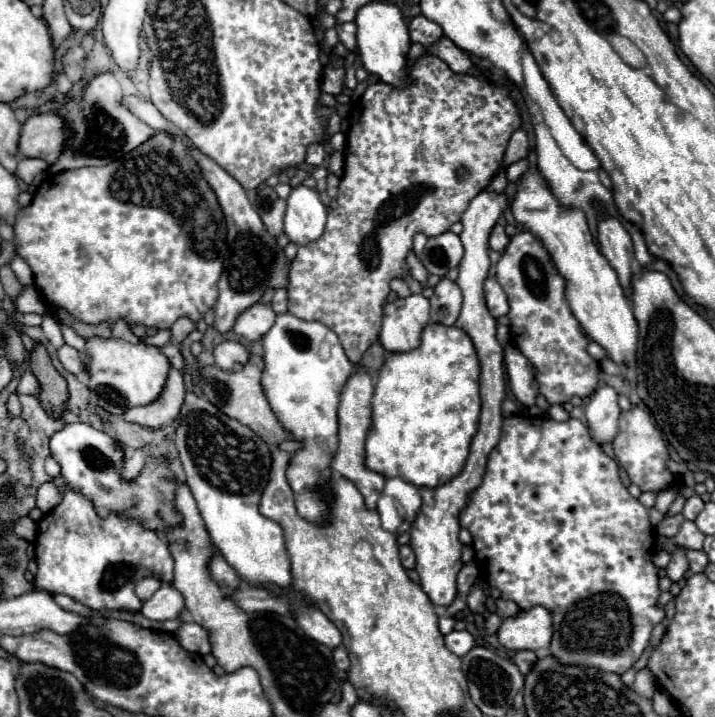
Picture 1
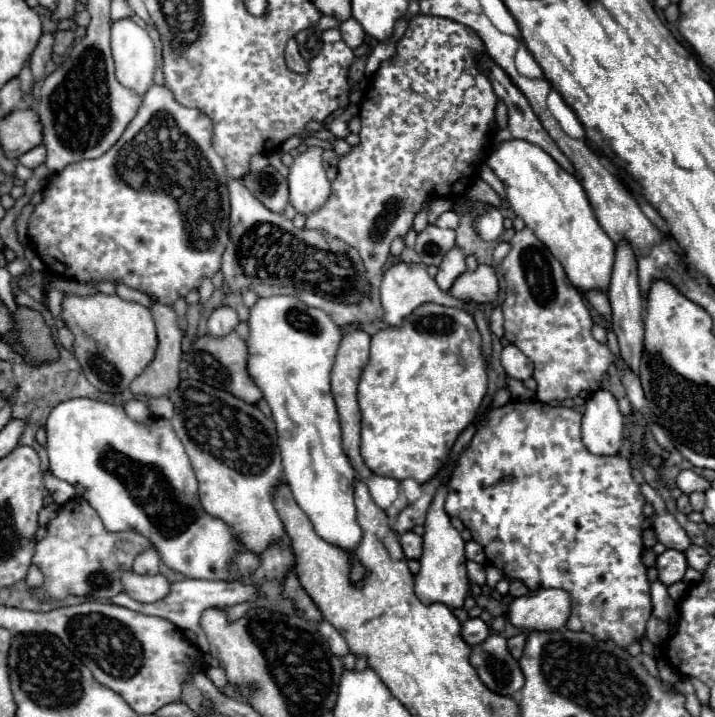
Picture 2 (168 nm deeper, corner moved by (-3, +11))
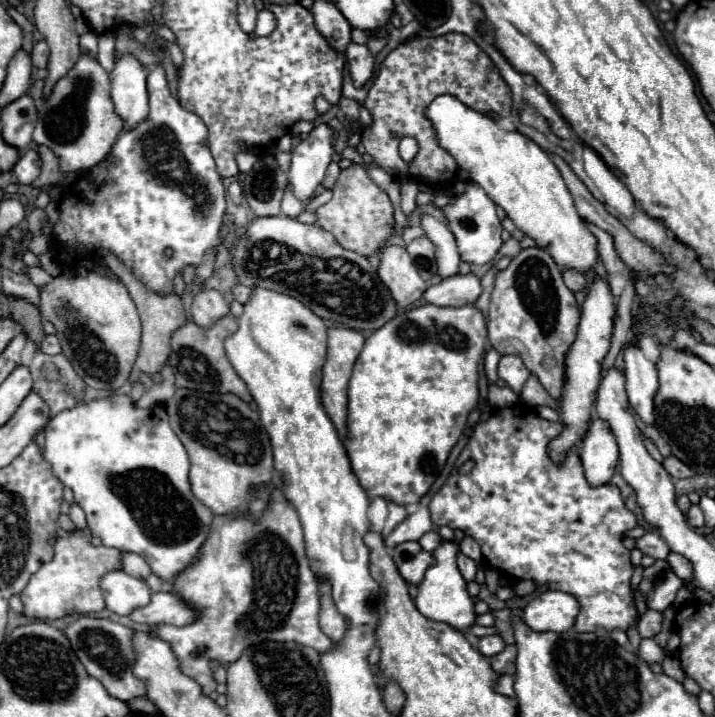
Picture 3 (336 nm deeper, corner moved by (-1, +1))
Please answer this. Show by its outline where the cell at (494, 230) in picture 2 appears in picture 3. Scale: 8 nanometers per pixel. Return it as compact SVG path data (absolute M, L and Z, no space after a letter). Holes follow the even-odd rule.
M468 183L466 193L464 195L458 195L454 199L454 203L448 205L448 207L444 207L442 211L446 213L450 231L456 237L458 251L460 251L462 261L476 263L476 265L490 263L494 259L494 255L498 253L500 245L502 245L502 239L500 239L502 225L500 225L500 219L496 215L496 205L486 195L486 191L480 185L476 185L476 183Z

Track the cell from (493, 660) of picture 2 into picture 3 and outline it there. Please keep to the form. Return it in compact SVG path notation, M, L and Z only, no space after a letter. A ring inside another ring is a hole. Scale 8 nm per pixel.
M498 675L498 677L496 677L496 683L494 683L494 689L496 689L500 695L516 697L516 693L514 693L514 677L512 677L512 675Z

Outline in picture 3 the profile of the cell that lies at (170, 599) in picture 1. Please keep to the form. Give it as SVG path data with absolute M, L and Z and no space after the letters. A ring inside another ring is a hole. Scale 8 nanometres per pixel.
M124 571L104 575L100 587L104 591L106 607L118 615L130 615L134 609L146 607L152 597L152 589L144 579L136 579Z

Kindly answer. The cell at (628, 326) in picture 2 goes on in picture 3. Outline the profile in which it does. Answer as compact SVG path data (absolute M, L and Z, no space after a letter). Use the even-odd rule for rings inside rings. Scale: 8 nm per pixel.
M628 345L624 349L624 377L630 405L646 423L654 423L652 399L658 387L656 365L644 357L638 345Z

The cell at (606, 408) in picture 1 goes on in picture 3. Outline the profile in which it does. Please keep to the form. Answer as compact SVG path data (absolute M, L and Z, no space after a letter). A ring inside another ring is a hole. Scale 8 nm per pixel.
M600 417L590 421L580 445L580 459L588 483L604 485L612 479L618 465L618 443L608 423Z

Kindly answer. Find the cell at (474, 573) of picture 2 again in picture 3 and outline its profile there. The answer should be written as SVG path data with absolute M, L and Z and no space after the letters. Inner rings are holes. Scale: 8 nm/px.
M458 553L458 569L460 569L462 577L466 579L466 583L474 581L474 577L476 577L476 571L478 571L476 563L474 563L472 559L468 559L466 555L462 555L462 553Z

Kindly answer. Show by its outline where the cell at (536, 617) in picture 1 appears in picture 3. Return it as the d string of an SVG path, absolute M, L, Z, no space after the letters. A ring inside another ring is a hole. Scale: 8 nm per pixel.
M540 591L526 603L520 617L534 631L562 633L574 625L578 609L574 595L562 591Z

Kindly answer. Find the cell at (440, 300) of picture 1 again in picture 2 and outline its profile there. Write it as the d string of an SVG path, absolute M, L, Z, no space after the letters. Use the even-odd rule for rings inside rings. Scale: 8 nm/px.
M454 245L454 249L450 249L450 253L446 253L446 257L442 259L442 265L438 267L438 275L436 275L436 283L442 291L448 291L454 283L454 279L466 271L466 263L464 263L466 255L462 253L462 249L458 245Z

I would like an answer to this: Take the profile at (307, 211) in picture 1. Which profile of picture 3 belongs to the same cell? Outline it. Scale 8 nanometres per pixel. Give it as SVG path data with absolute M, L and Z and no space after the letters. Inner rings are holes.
M318 125L304 141L292 149L288 181L292 185L292 193L302 203L308 203L314 197L326 175L326 167L332 161L334 153L332 133L334 131L328 125Z

